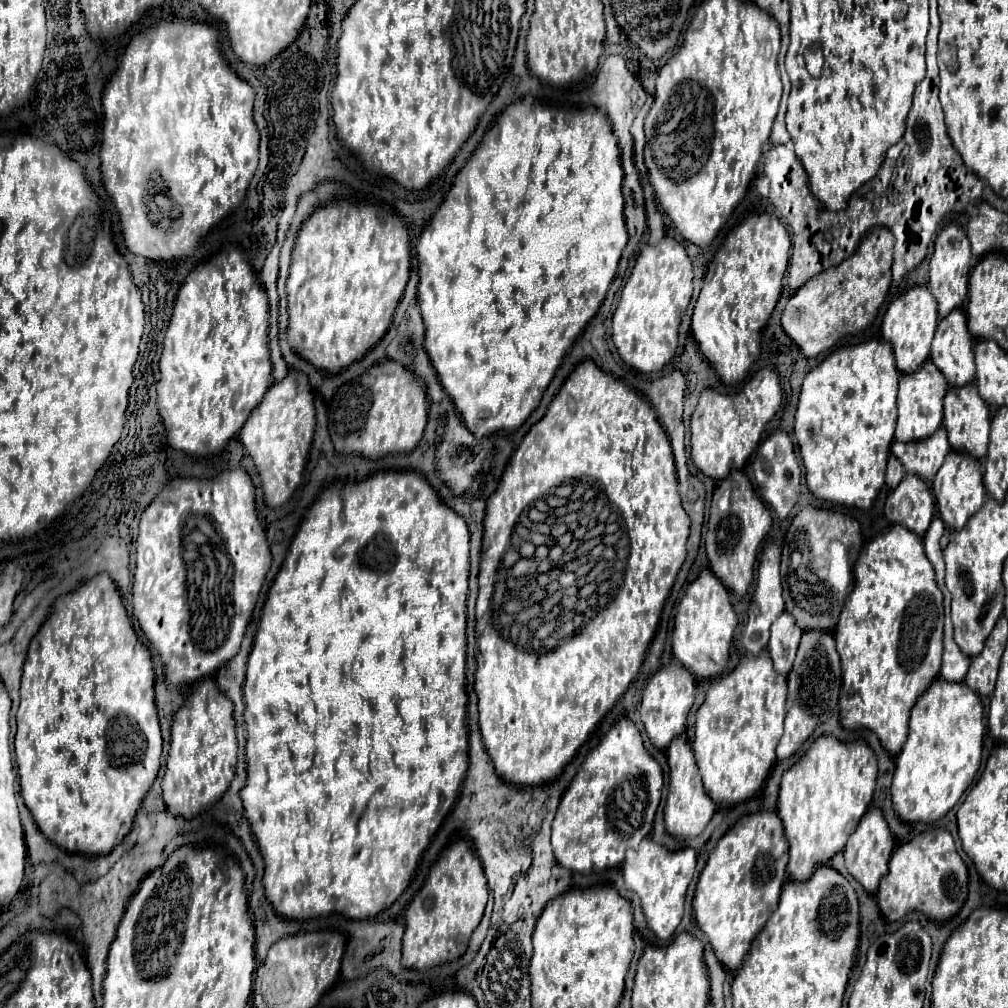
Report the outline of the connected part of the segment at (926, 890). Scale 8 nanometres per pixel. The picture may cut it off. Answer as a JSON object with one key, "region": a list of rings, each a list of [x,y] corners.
{"region":[[[944,829],[922,832],[906,844],[900,844],[892,858],[886,878],[882,878],[876,900],[888,920],[900,920],[908,910],[920,910],[928,918],[944,922],[952,918],[966,900],[968,870],[956,852],[952,836]]]}

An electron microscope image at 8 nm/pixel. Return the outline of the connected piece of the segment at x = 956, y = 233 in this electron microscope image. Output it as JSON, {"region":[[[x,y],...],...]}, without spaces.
{"region":[[[952,222],[940,230],[940,234],[934,242],[934,254],[930,258],[930,282],[928,284],[930,284],[932,296],[938,302],[940,316],[946,316],[950,310],[958,308],[964,302],[970,268],[972,268],[972,252],[970,252],[968,234],[962,226]]]}

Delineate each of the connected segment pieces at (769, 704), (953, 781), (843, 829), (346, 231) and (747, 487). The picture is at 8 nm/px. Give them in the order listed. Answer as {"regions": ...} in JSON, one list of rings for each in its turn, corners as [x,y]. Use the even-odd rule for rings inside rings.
{"regions":[[[[762,650],[758,656],[746,654],[744,660],[740,660],[740,664],[730,674],[712,680],[706,692],[706,700],[702,702],[696,714],[696,734],[692,746],[704,788],[716,804],[738,804],[760,794],[758,790],[762,788],[772,764],[776,762],[774,748],[778,746],[786,718],[784,702],[786,702],[786,676],[778,674],[770,666],[768,650]]],[[[936,678],[926,692],[916,700],[910,714],[910,730],[908,740],[902,752],[896,756],[896,772],[892,780],[892,804],[896,814],[906,822],[936,822],[942,818],[964,794],[964,790],[972,784],[974,774],[980,766],[982,752],[982,736],[986,730],[984,708],[974,690],[970,690],[964,682],[946,682]]],[[[830,734],[818,736],[806,754],[784,772],[776,810],[790,844],[788,874],[794,880],[810,878],[816,864],[828,862],[844,848],[846,838],[870,806],[876,776],[876,754],[866,740],[840,742]]],[[[330,202],[318,206],[302,224],[288,276],[288,340],[314,368],[336,374],[362,358],[388,330],[410,274],[410,240],[404,222],[388,208],[368,202]]],[[[732,470],[724,480],[718,482],[708,516],[708,532],[704,538],[706,556],[710,560],[710,570],[738,596],[744,596],[752,578],[756,556],[772,526],[772,512],[758,498],[752,482],[740,470]]]]}

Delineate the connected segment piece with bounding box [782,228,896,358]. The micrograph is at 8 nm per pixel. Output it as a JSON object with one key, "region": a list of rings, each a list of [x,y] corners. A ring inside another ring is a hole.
{"region":[[[874,228],[860,240],[858,250],[842,264],[812,276],[798,292],[794,292],[782,312],[784,332],[800,346],[806,358],[826,352],[844,334],[862,332],[868,324],[872,324],[886,298],[892,282],[890,266],[896,242],[894,234],[890,228]]]}

